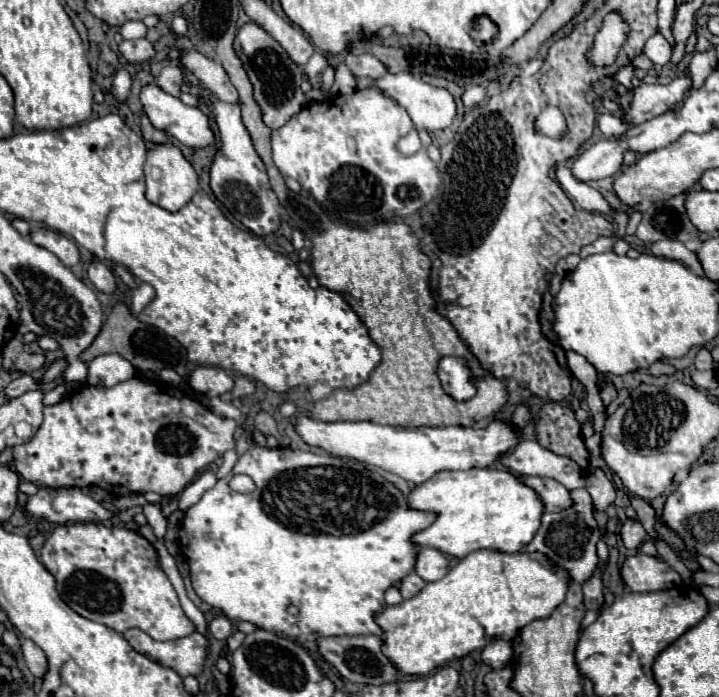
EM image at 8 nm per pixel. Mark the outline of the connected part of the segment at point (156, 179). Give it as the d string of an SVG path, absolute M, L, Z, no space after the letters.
M165 143L165 145L155 145L149 153L147 153L147 161L145 161L145 197L153 203L159 205L161 209L167 209L171 213L179 211L181 207L185 207L193 193L197 193L199 183L197 183L197 173L191 167L191 163L183 157L181 149L175 147L173 143Z

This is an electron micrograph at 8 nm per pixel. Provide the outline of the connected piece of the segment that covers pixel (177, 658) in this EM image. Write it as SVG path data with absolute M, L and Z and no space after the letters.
M129 629L123 633L129 645L145 655L151 661L157 661L163 667L173 669L181 677L197 677L197 671L203 671L207 659L207 637L201 633L191 633L175 641L153 641L141 629Z

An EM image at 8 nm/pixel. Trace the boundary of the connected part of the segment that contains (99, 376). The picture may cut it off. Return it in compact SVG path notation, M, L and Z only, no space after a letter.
M117 353L99 355L93 361L89 361L87 367L89 367L89 377L87 377L89 385L113 387L113 385L117 385L121 381L127 381L135 375L133 365L129 365L129 361L125 361Z

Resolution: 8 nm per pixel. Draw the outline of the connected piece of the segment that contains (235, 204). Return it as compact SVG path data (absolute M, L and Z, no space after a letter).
M213 97L213 99L209 99L209 111L215 115L215 123L219 129L219 139L221 139L221 147L217 149L211 171L209 171L209 177L211 177L209 185L211 185L213 195L217 197L217 201L221 201L225 205L225 209L239 223L243 223L257 237L265 237L265 235L277 231L281 205L279 205L275 193L271 191L265 165L259 159L259 155L255 153L249 133L245 131L245 125L241 123L239 105L217 101Z

